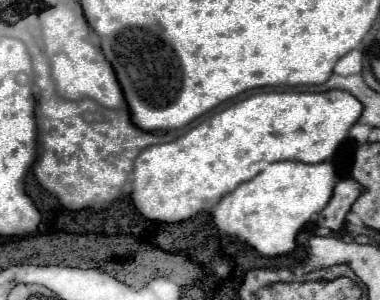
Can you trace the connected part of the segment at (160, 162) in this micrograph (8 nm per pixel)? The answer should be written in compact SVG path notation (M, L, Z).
M344 90L330 92L262 92L248 96L234 106L212 114L208 120L200 122L196 128L186 132L184 136L144 148L134 162L134 182L132 182L132 204L134 208L148 220L154 222L182 222L198 212L202 212L208 204L218 202L222 196L232 192L238 184L248 182L256 174L264 170L266 164L272 162L304 162L318 164L334 156L338 146L346 140L348 130L356 124L362 114L362 104Z

